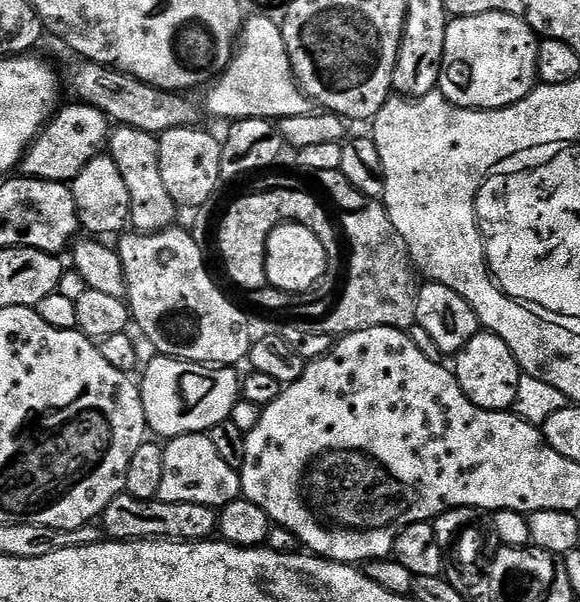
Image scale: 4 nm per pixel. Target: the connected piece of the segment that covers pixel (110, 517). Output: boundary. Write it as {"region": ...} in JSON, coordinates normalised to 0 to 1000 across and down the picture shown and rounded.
{"region":[[[219,819],[207,821],[178,846],[172,875],[197,899],[298,895],[302,899],[355,899],[371,887],[376,857],[371,844],[329,836],[279,836],[272,827],[238,831]]]}

